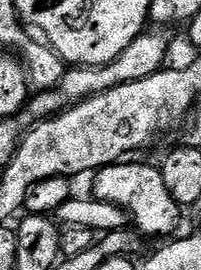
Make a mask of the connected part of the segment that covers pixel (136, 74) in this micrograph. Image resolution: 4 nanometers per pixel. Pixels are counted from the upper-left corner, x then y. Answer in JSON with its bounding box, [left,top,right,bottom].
[27,34,169,122]

